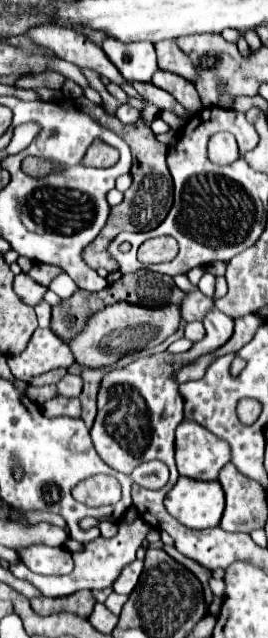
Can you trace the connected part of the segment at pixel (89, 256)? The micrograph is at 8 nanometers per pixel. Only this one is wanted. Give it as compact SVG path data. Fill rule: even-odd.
M79 97L75 99L75 105L79 109L83 109L85 113L89 113L91 117L95 117L99 121L99 125L107 125L107 129L113 129L119 137L123 137L123 141L127 141L127 145L131 147L131 155L133 155L133 167L131 167L131 175L133 175L133 185L125 191L125 199L121 205L113 207L109 213L109 219L105 223L105 227L101 229L101 233L95 237L93 243L87 245L87 249L83 251L83 259L91 269L103 269L109 273L117 271L119 265L117 261L107 253L107 245L121 233L121 231L151 231L153 227L161 225L163 219L167 217L171 205L173 205L173 181L169 181L169 169L165 163L167 157L167 145L159 143L153 135L153 131L149 127L145 127L145 123L139 119L135 125L121 125L121 121L117 117L107 115L105 111L99 111L99 107L95 107L87 97Z

